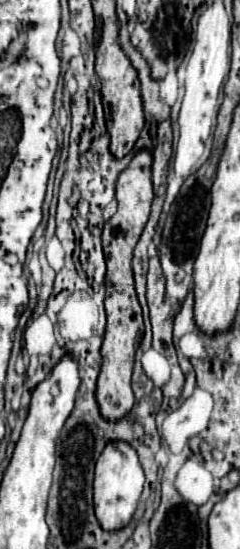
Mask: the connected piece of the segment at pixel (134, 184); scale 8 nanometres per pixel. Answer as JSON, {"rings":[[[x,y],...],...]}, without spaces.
{"rings":[[[139,150],[131,164],[119,174],[117,180],[117,202],[119,208],[111,216],[109,222],[105,222],[103,228],[103,252],[107,260],[107,298],[105,298],[105,310],[107,310],[107,328],[105,328],[105,340],[101,346],[103,366],[97,378],[97,402],[101,408],[103,418],[117,422],[121,420],[133,406],[135,396],[131,390],[131,372],[135,362],[135,352],[139,348],[141,336],[143,336],[143,316],[141,306],[135,292],[133,282],[133,268],[131,268],[131,256],[133,248],[147,224],[151,202],[153,202],[153,184],[151,184],[151,154],[147,150]]]}

